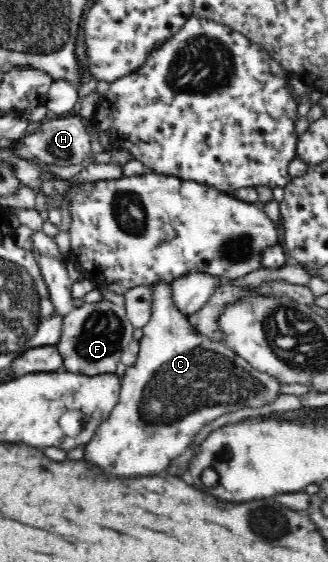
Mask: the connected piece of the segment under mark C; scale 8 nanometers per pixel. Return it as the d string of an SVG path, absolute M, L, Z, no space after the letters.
M156 286L154 287L154 291L156 291L156 310L154 310L152 322L143 329L143 337L139 342L139 357L137 358L137 362L132 368L127 368L121 380L119 400L111 410L110 416L102 422L91 438L91 441L85 445L85 458L89 458L92 462L99 464L103 470L112 471L113 474L125 476L163 474L165 469L170 466L170 462L172 462L176 456L180 456L180 454L190 446L190 443L193 442L194 436L196 436L206 424L210 424L212 420L216 420L216 418L220 418L220 416L224 416L224 414L232 414L232 412L244 410L244 408L262 408L262 406L274 404L274 402L284 394L284 392L282 392L282 384L286 384L286 382L282 380L280 375L270 374L269 371L260 370L257 366L254 366L251 362L242 358L237 352L234 352L224 340L214 340L210 338L203 330L198 329L196 324L191 322L188 317L178 312L177 308L175 308L172 303L171 286Z

